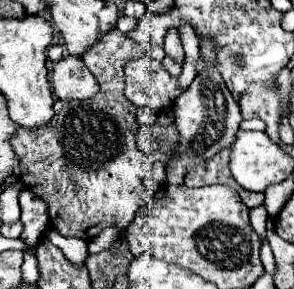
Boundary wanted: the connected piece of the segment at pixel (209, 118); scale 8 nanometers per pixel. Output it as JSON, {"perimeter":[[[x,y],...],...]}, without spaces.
{"perimeter":[[[209,69],[207,73],[201,73],[195,77],[191,87],[175,99],[173,115],[175,115],[175,125],[179,129],[181,139],[177,147],[179,155],[173,157],[171,163],[167,165],[167,181],[172,185],[181,185],[189,163],[207,161],[215,153],[219,153],[223,147],[231,147],[235,143],[239,123],[243,117],[239,113],[239,105],[235,103],[233,95],[225,87],[217,69]]]}

